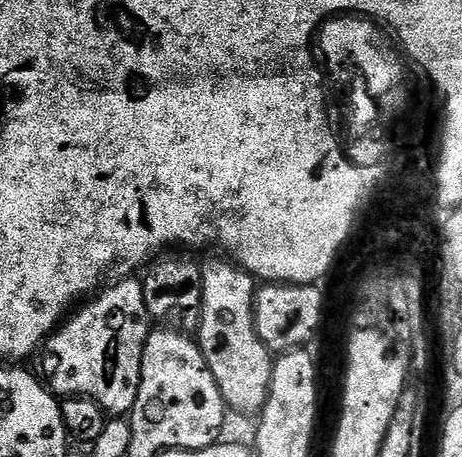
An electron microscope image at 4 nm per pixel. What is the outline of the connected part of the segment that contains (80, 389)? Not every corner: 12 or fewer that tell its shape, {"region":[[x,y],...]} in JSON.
{"region":[[137,278],[45,340],[54,395],[132,412],[151,330]]}

